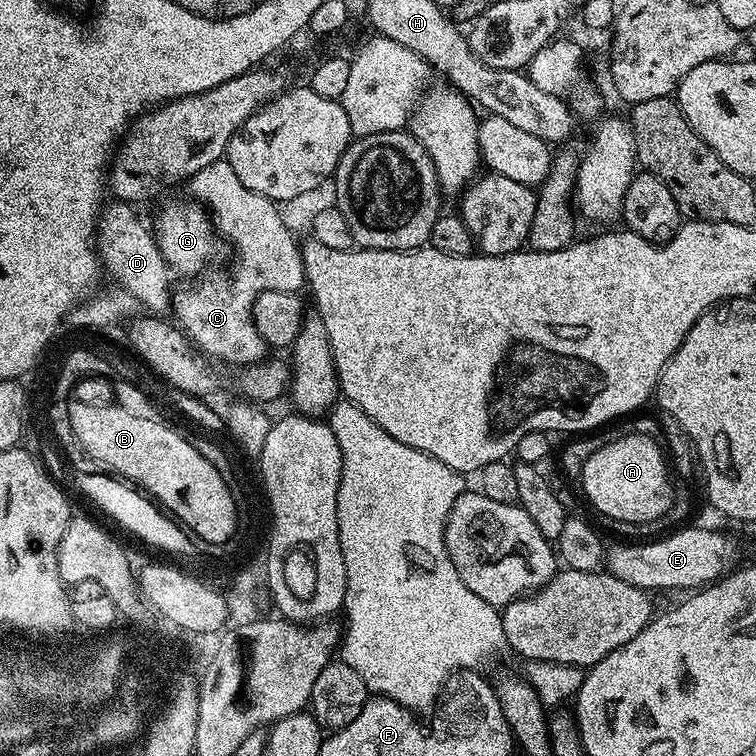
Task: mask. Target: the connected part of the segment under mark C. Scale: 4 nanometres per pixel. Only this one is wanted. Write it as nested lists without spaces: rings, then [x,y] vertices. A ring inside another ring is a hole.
[[[227,159],[205,166],[202,170],[198,170],[198,174],[189,176],[186,187],[192,191],[191,199],[199,202],[210,213],[210,219],[217,233],[232,243],[232,248],[236,251],[236,261],[232,264],[232,277],[229,280],[224,276],[216,276],[213,280],[197,279],[195,282],[184,282],[188,284],[182,285],[180,289],[177,287],[172,293],[171,315],[180,331],[205,357],[213,356],[216,360],[225,360],[228,364],[236,364],[235,366],[259,364],[269,355],[270,349],[262,334],[258,334],[256,324],[252,320],[252,304],[256,301],[259,292],[282,290],[299,293],[305,287],[304,263],[300,257],[301,245],[298,240],[296,244],[287,222],[280,217],[280,212],[276,209],[279,208],[277,201],[262,194],[254,194],[254,190],[242,186],[238,174],[234,174]]]

